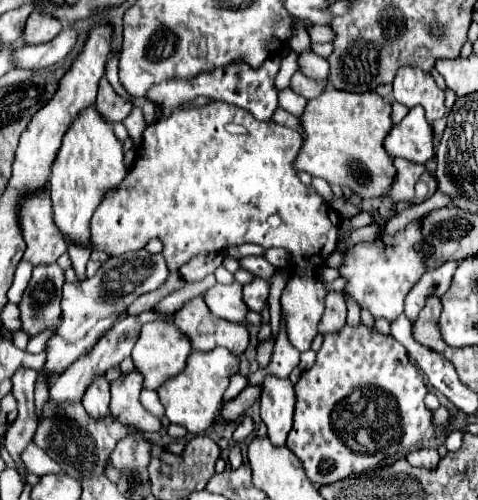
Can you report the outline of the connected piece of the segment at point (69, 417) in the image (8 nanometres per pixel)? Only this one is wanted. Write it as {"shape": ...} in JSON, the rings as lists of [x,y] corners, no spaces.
{"shape":[[[48,399],[42,407],[42,415],[38,417],[38,427],[34,433],[34,443],[44,449],[70,477],[84,481],[90,477],[98,477],[104,473],[106,463],[110,461],[110,453],[114,451],[120,437],[126,435],[126,427],[116,421],[112,415],[108,417],[88,417],[82,401],[52,401]]]}

